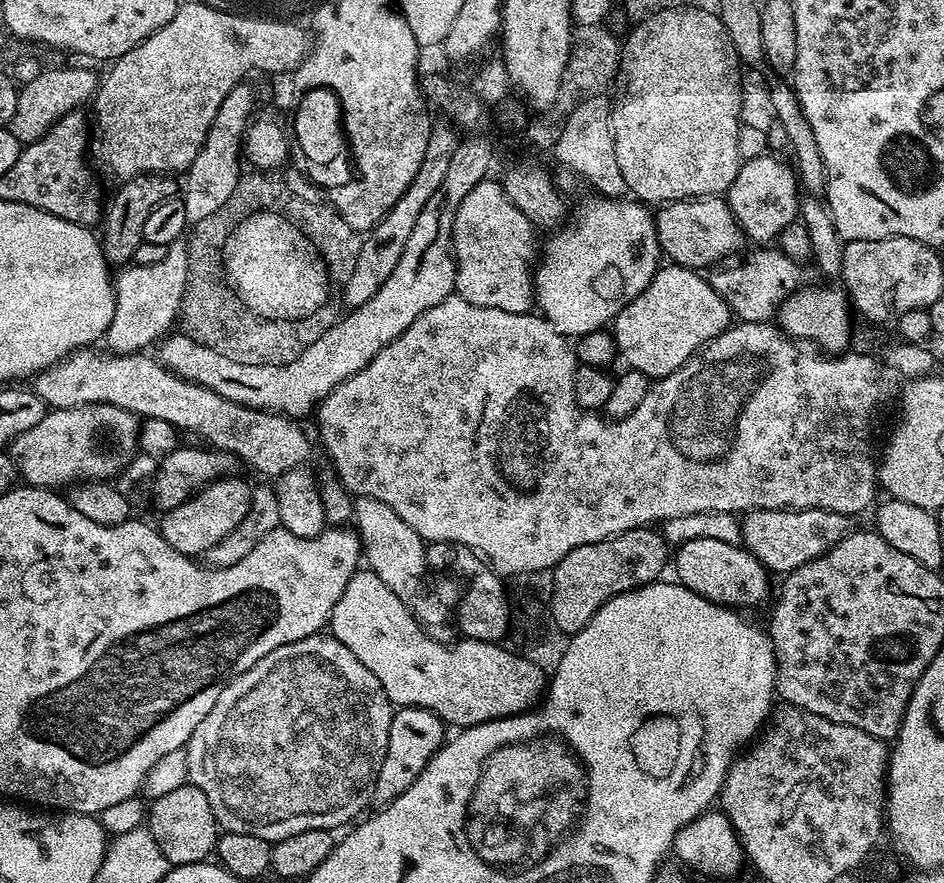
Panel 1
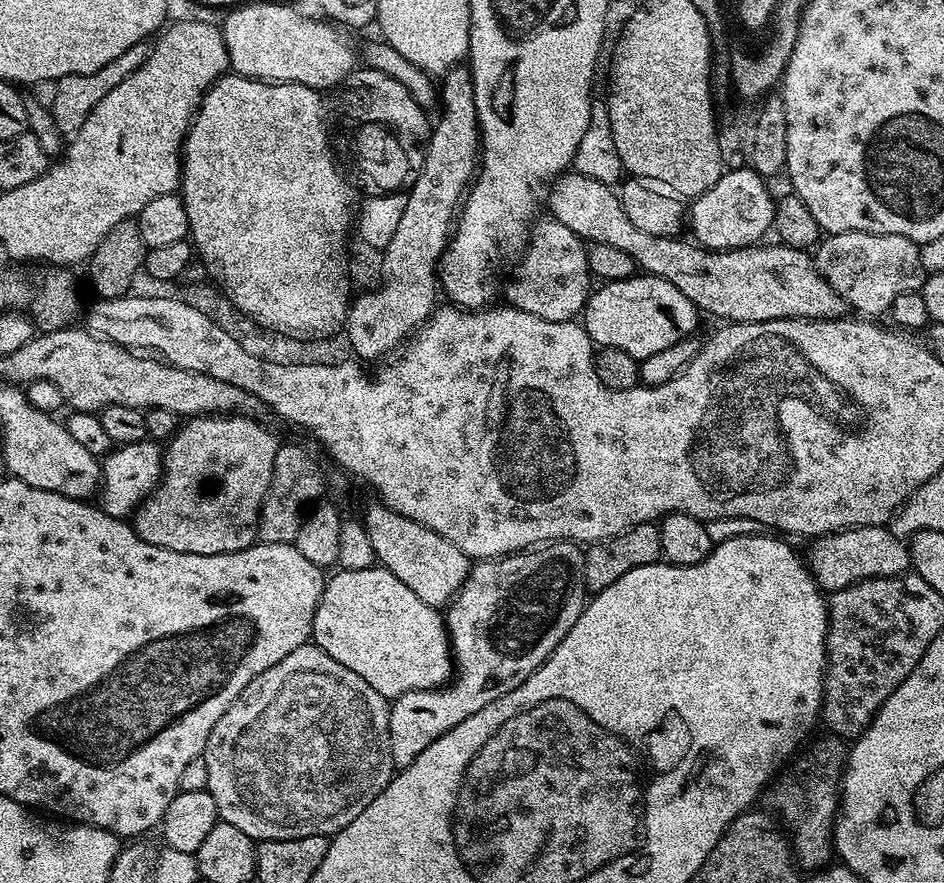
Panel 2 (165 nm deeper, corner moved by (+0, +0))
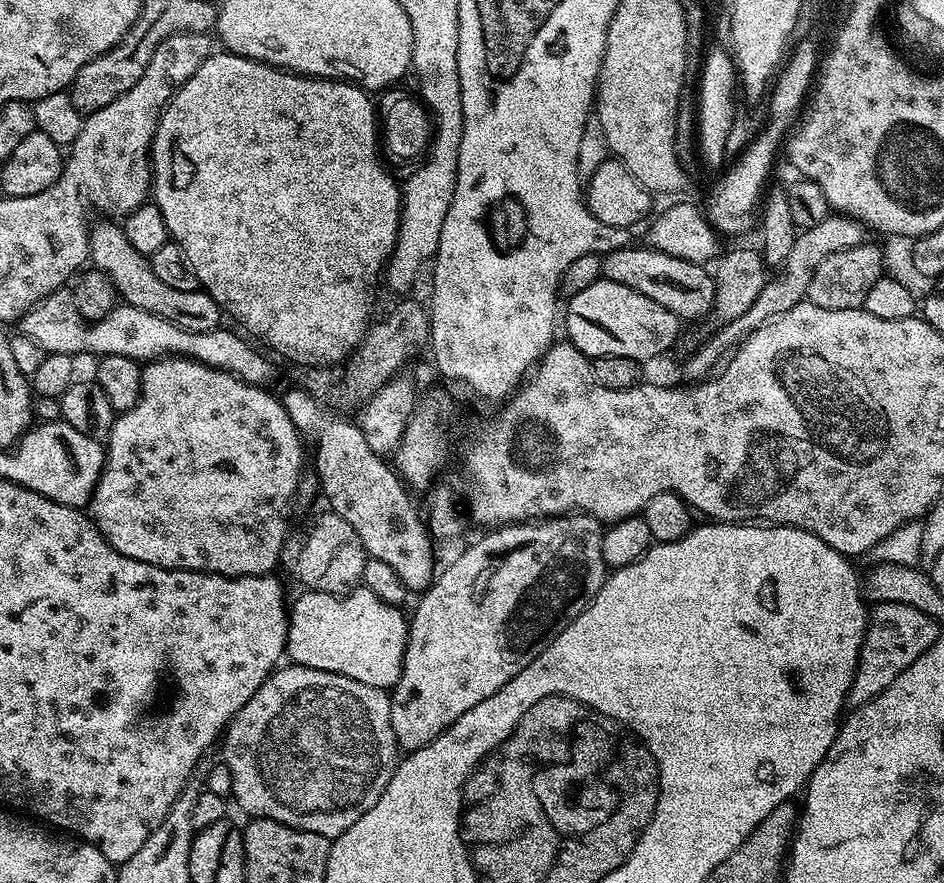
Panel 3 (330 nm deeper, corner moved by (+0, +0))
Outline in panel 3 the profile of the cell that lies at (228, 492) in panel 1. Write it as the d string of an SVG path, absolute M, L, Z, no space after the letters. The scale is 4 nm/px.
M161 356L159 360L147 361L140 370L141 386L138 402L130 410L119 413L106 437L104 470L100 482L92 492L90 519L106 542L118 554L146 562L159 568L177 568L187 572L212 572L216 576L266 576L275 564L281 563L280 551L289 535L288 503L298 496L304 468L304 448L299 430L290 422L283 403L276 400L263 387L239 380L231 372L220 372L186 356Z

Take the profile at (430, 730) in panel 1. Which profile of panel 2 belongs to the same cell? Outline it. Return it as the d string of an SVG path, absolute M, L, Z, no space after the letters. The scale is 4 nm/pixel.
M558 540L533 546L511 556L502 556L499 560L477 560L468 569L468 577L463 586L456 591L446 608L448 638L452 646L452 659L455 664L451 681L439 688L427 688L421 692L407 692L391 701L390 718L390 754L397 769L410 766L430 742L442 734L454 730L458 722L478 714L482 706L490 706L494 698L510 694L566 638L570 626L578 622L584 612L586 589L584 586L584 553L579 543L570 540Z

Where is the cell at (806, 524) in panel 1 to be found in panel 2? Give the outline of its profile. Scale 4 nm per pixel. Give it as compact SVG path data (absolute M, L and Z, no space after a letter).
M888 526L843 528L841 532L815 537L809 544L806 567L812 571L816 585L828 594L875 576L902 576L910 568L908 544Z

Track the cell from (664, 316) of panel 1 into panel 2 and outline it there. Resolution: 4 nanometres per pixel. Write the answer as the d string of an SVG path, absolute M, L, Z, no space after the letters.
M634 274L629 280L609 280L599 287L589 295L582 313L583 326L593 345L626 350L626 354L641 361L697 331L698 310L678 286L662 278Z

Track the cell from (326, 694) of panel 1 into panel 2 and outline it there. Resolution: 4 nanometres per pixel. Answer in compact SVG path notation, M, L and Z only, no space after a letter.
M309 642L298 646L298 650L290 650L290 654L286 654L286 658L282 658L282 662L278 662L274 666L270 666L270 670L258 674L258 678L254 678L254 682L250 682L250 686L246 686L246 690L242 690L242 694L238 694L238 698L226 710L226 714L222 714L222 718L218 718L214 730L210 730L210 738L206 742L202 755L206 762L206 778L208 779L206 791L214 798L217 817L223 823L242 830L242 834L246 834L257 842L289 840L303 836L331 837L333 834L341 832L346 826L350 826L350 822L354 822L354 818L358 818L358 814L362 814L362 810L366 810L366 806L370 806L370 802L374 802L374 798L378 798L378 794L382 794L382 790L394 775L394 765L390 754L389 707L390 704L386 697L378 694L378 690L374 690L374 686L370 686L370 682L358 678L358 674L354 674L354 670L346 670L346 666L342 666L342 662L334 662L334 658L330 658L330 654L326 654L315 644Z

